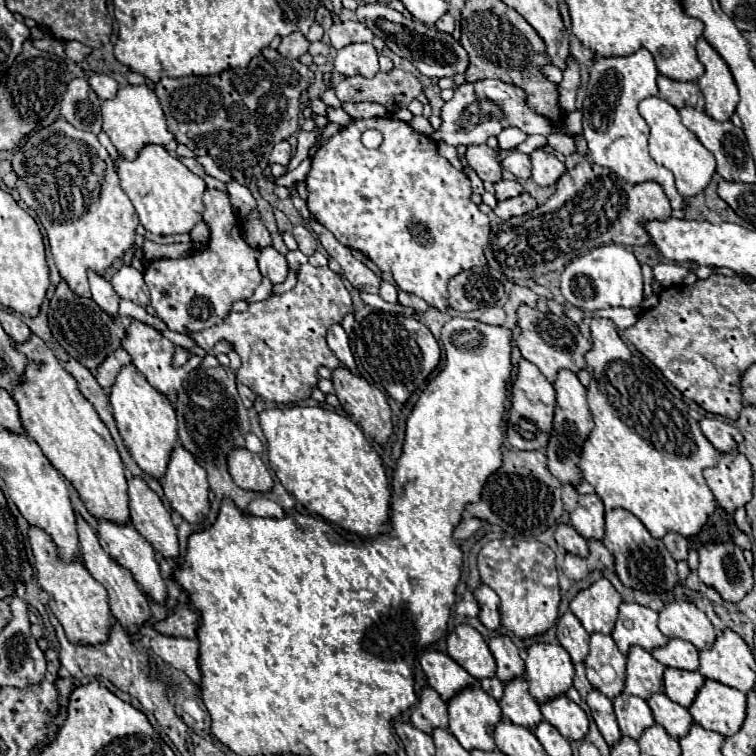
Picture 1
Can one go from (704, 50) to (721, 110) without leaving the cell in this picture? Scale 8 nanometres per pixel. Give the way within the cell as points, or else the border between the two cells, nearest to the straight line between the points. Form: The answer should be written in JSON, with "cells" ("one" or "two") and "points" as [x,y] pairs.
{"cells":"one","points":[[720,98]]}

